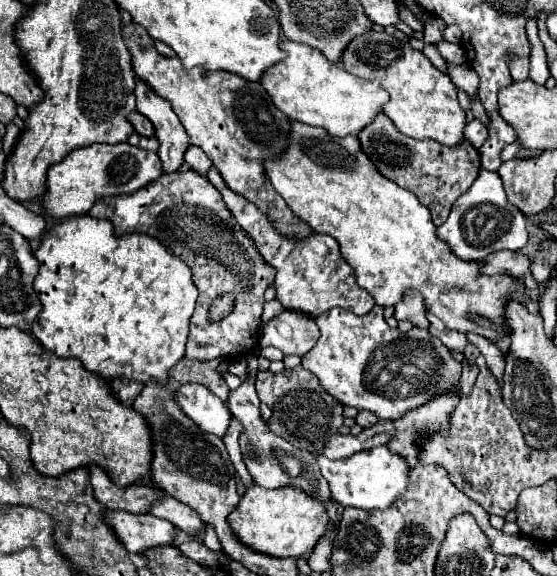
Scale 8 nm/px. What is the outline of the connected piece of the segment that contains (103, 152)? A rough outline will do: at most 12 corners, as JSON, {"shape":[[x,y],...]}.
{"shape":[[127,142],[69,152],[47,172],[53,218],[87,214],[97,198],[161,176]]}

